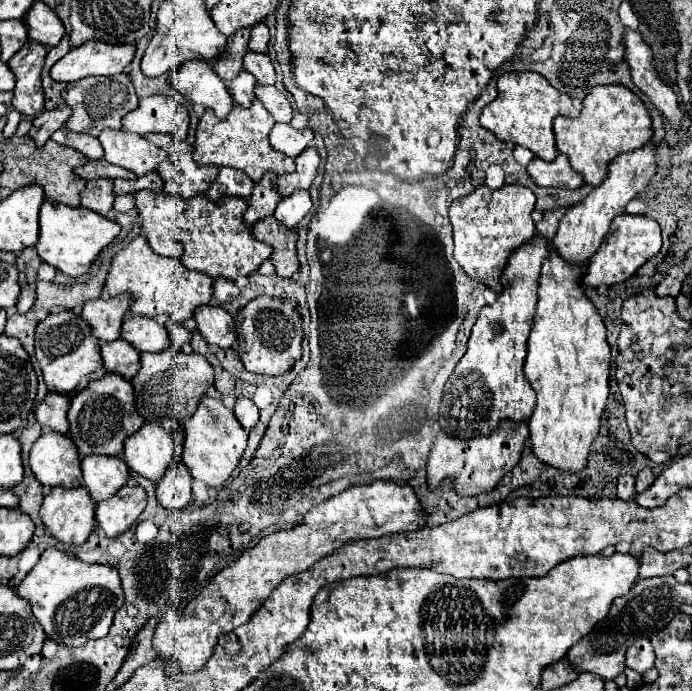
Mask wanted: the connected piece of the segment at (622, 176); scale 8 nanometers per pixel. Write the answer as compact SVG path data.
M650 139L644 147L638 151L620 153L608 163L608 173L602 185L594 187L586 199L570 207L564 217L560 219L558 233L554 237L556 251L570 263L588 263L588 259L594 255L594 251L602 245L602 239L608 233L608 227L614 217L624 213L624 207L630 199L634 199L638 193L642 193L652 177L656 175L658 163L656 163L656 143Z

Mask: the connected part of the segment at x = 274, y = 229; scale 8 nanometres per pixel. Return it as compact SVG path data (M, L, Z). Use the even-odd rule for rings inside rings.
M266 217L254 223L254 239L272 245L274 253L270 259L280 277L292 277L294 271L298 271L300 263L296 257L296 231L288 229L284 223L278 223L274 217Z

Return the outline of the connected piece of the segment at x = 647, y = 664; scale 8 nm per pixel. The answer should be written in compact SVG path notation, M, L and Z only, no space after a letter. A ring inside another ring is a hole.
M638 637L632 647L626 651L626 665L638 673L644 673L654 667L654 649L648 637Z

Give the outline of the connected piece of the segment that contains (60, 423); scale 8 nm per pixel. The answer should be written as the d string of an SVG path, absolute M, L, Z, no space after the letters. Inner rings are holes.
M48 393L44 397L44 401L36 407L36 421L44 429L66 433L70 427L68 409L70 409L70 397L68 395Z

